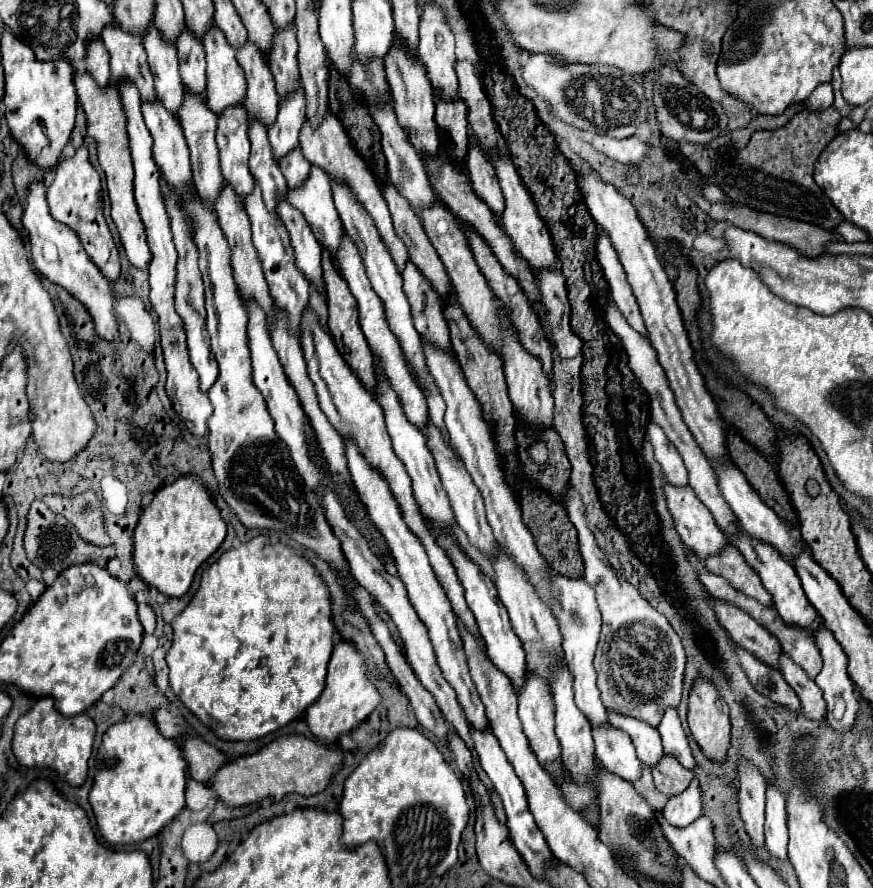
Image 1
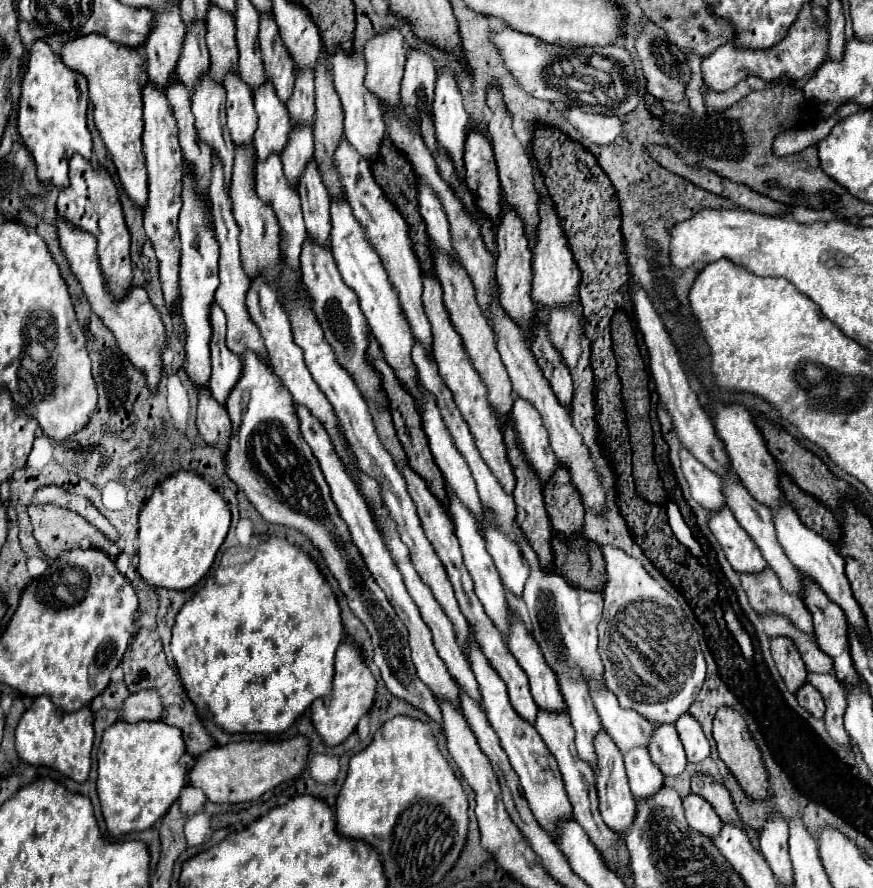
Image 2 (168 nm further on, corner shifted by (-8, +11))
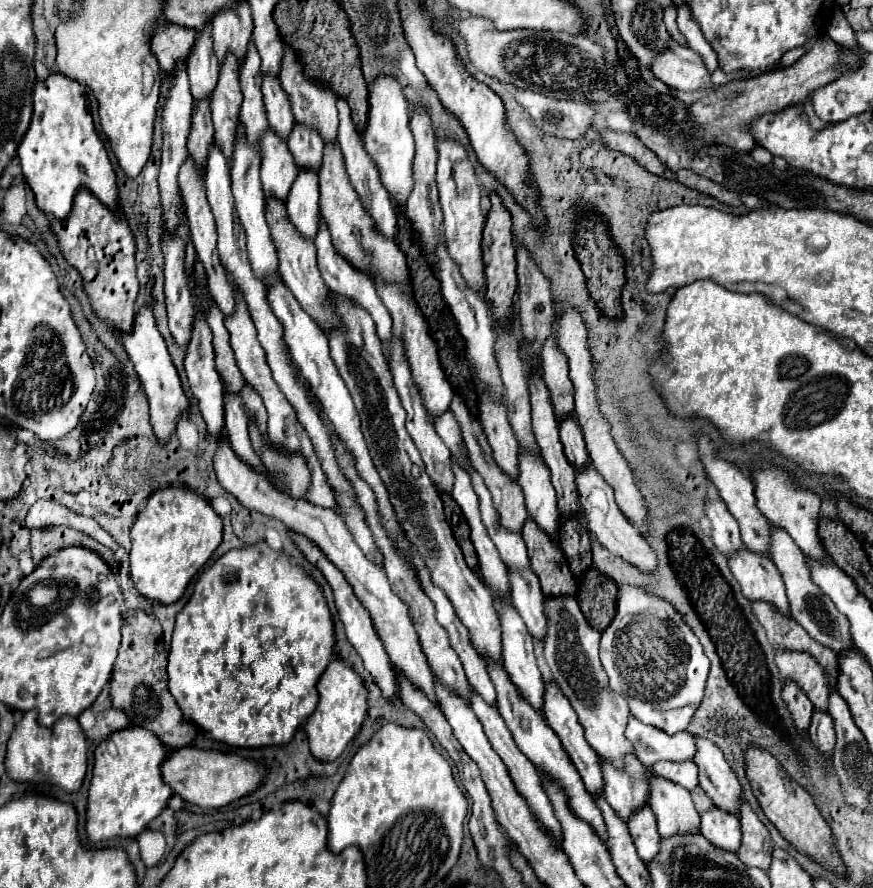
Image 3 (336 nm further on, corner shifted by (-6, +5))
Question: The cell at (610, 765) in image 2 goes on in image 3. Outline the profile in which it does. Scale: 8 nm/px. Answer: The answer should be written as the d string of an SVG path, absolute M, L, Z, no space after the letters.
M642 806L642 810L636 810L634 814L630 814L632 818L626 818L626 826L628 832L634 840L634 846L638 850L638 856L644 862L650 862L656 852L658 852L658 838L660 834L656 832L656 818L650 812L650 808Z

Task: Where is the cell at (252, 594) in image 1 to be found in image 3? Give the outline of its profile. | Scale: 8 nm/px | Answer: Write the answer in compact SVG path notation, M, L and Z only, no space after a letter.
M258 542L248 548L230 550L222 558L218 558L196 582L194 594L188 600L188 604L178 612L176 626L174 626L170 654L168 654L168 686L172 696L176 698L182 714L186 720L196 722L202 730L208 730L210 736L218 742L230 744L230 746L242 746L242 748L258 748L258 746L272 746L272 744L288 744L300 726L302 720L306 720L316 704L318 704L318 680L324 674L332 652L334 652L334 624L332 614L326 604L326 598L320 590L320 586L314 582L310 574L306 574L300 566L292 564L284 552L270 550L264 542Z

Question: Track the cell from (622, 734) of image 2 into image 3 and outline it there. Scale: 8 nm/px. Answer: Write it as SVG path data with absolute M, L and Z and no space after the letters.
M630 718L624 734L634 746L634 756L644 766L652 766L658 760L692 760L696 752L690 732L678 732L670 736L654 726L638 722L636 718Z

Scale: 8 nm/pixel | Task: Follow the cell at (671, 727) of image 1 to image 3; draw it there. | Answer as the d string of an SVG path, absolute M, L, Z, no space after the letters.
M692 736L696 744L694 764L698 764L700 788L712 798L712 802L726 810L736 812L736 804L742 798L742 786L738 784L732 768L722 756L722 750L708 738Z

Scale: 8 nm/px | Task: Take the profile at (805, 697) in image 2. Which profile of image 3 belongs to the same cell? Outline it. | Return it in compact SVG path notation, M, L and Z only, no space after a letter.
M814 710L812 720L810 720L808 736L818 746L818 750L822 750L826 756L828 754L832 756L832 748L836 744L836 736L834 736L834 722L832 722L828 712Z

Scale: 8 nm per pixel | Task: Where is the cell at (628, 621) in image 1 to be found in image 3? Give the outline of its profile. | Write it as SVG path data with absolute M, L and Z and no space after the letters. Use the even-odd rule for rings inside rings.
M618 584L616 616L602 632L600 660L610 678L610 688L626 698L634 718L656 726L666 734L676 734L688 728L704 698L710 660L690 626L668 600L644 586ZM642 666L644 678L638 682L634 670Z

